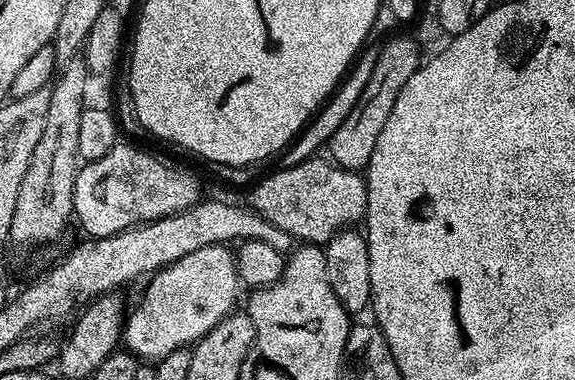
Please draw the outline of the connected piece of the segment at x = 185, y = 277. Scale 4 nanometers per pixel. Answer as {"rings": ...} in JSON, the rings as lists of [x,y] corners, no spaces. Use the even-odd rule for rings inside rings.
{"rings":[[[216,243],[202,247],[156,271],[150,278],[138,306],[129,310],[125,318],[122,341],[125,348],[137,358],[150,363],[160,362],[170,353],[194,345],[237,306],[239,291],[242,291],[236,257],[229,244]]]}

